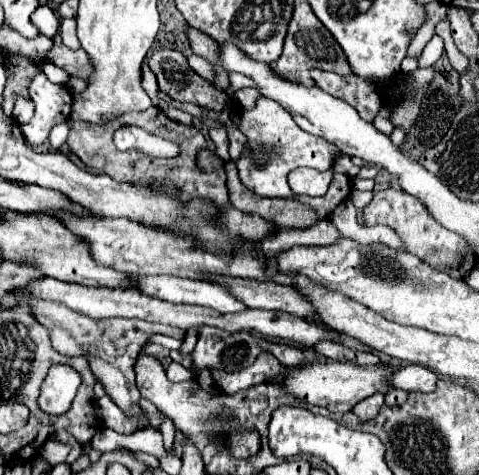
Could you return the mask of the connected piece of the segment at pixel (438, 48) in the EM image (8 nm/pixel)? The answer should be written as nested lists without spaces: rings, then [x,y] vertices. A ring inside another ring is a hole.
[[[433,36],[427,46],[423,48],[421,56],[419,56],[419,66],[417,68],[427,68],[427,66],[433,66],[443,54],[443,40],[439,36]]]

